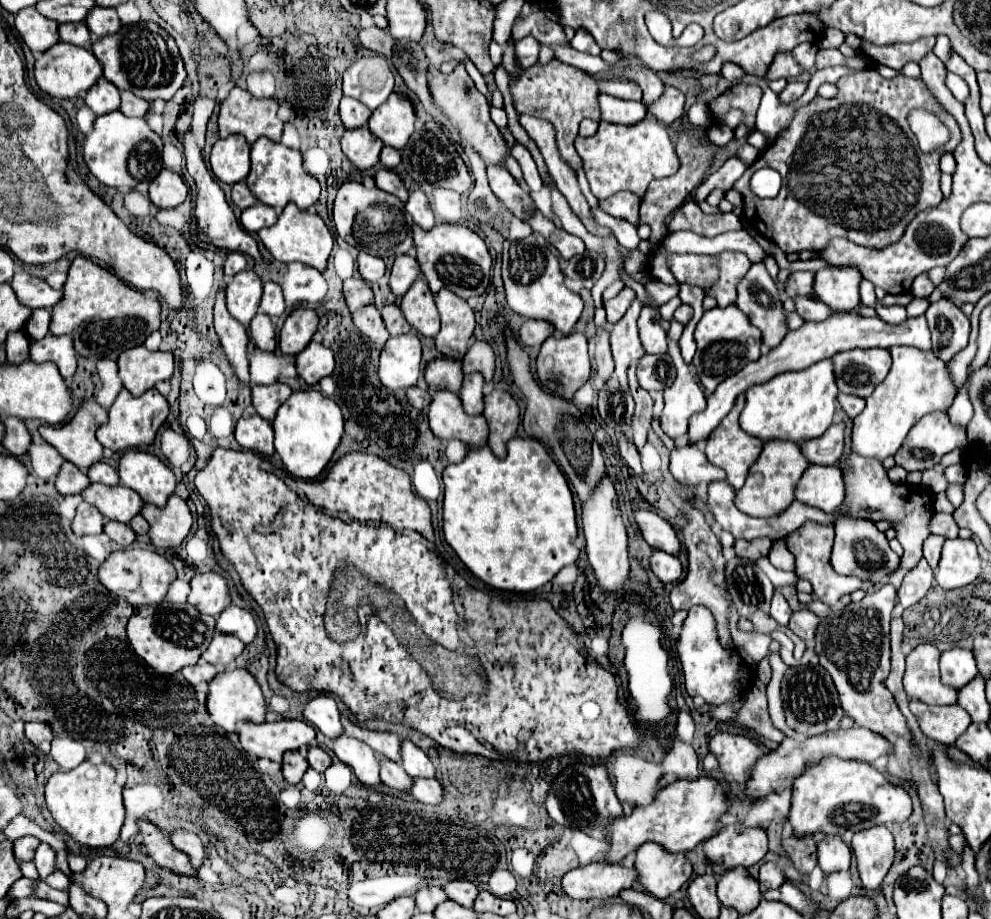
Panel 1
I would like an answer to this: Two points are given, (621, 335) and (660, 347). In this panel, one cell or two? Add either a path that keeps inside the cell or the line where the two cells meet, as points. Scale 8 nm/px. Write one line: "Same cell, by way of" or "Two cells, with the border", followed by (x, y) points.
Two cells, with the border (643, 308), (640, 312), (637, 321), (637, 327), (639, 330), (639, 337), (642, 346), (644, 347), (644, 350), (647, 353)

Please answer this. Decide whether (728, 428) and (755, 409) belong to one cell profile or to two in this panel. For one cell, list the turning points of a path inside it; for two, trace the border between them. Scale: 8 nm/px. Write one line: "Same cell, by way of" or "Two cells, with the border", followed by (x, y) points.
Two cells, with the border (745, 393), (746, 403), (739, 417), (740, 426), (746, 434), (754, 436), (754, 438), (760, 439), (763, 443)

